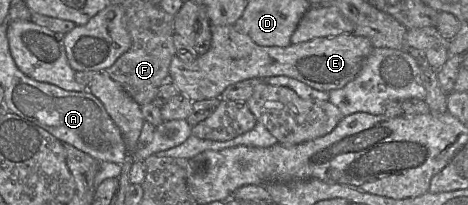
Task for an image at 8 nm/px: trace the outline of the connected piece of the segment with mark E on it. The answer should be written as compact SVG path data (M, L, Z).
M211 25L209 50L197 55L192 62L183 62L174 56L169 66L169 79L190 100L218 98L229 85L246 79L265 79L288 76L319 91L341 89L361 71L365 59L373 49L371 42L353 33L344 33L287 47L257 45L248 35L229 25Z

